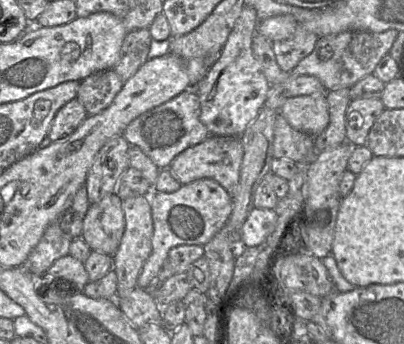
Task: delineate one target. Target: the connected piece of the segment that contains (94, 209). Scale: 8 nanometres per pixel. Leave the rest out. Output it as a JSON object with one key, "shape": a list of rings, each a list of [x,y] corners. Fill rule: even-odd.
{"shape":[[[113,192],[90,204],[83,217],[81,237],[91,251],[112,257],[116,253],[125,230],[122,201]]]}

